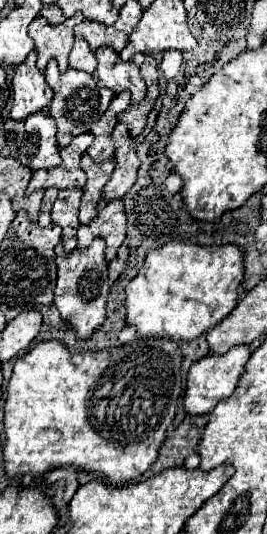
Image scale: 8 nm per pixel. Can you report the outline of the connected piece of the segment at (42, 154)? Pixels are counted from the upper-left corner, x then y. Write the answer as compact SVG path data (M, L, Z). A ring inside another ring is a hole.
M37 111L25 119L25 143L19 147L19 161L31 169L47 169L61 163L55 141L55 119L49 111Z

